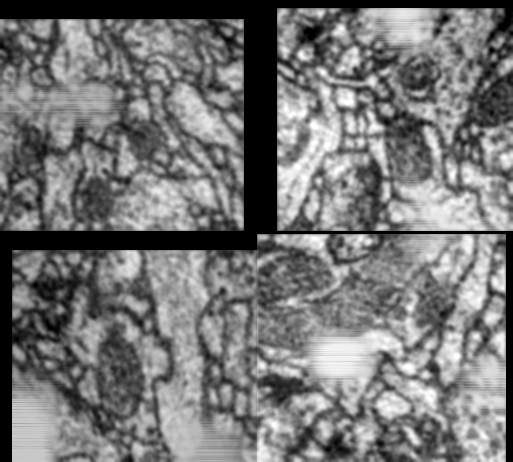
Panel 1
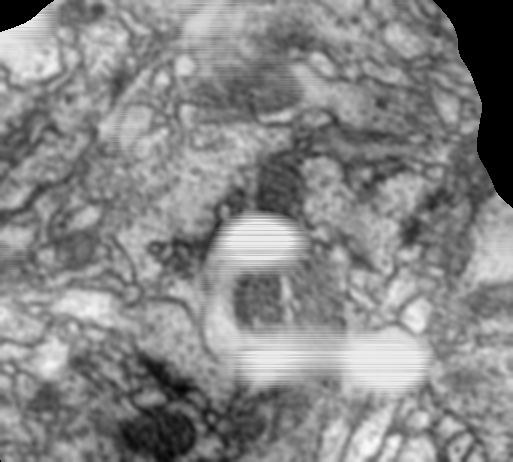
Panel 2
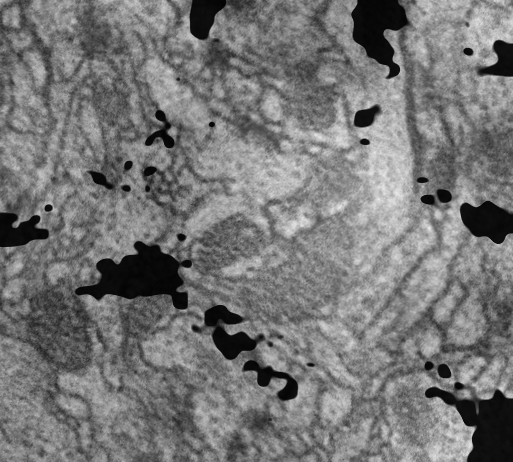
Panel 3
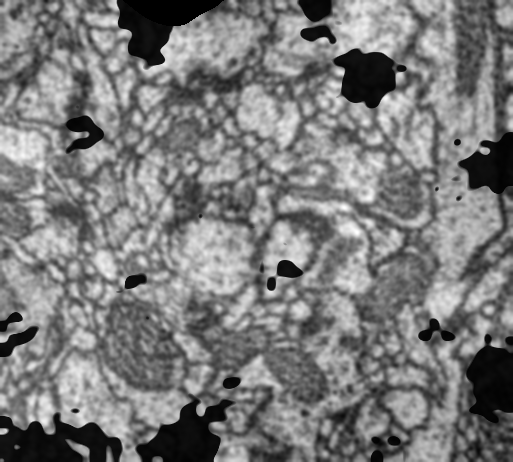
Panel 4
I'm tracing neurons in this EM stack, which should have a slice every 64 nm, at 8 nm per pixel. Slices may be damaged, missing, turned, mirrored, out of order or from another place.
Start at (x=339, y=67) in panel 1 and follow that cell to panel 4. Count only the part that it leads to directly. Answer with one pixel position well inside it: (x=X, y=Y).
(x=92, y=290)

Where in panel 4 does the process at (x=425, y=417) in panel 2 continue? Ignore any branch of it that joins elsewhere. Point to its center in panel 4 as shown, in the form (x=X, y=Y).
(x=512, y=315)

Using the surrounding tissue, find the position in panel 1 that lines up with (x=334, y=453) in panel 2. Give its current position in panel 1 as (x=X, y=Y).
(x=463, y=257)

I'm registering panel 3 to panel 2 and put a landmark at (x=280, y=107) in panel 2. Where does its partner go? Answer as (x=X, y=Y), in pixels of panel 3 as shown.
(x=88, y=350)

